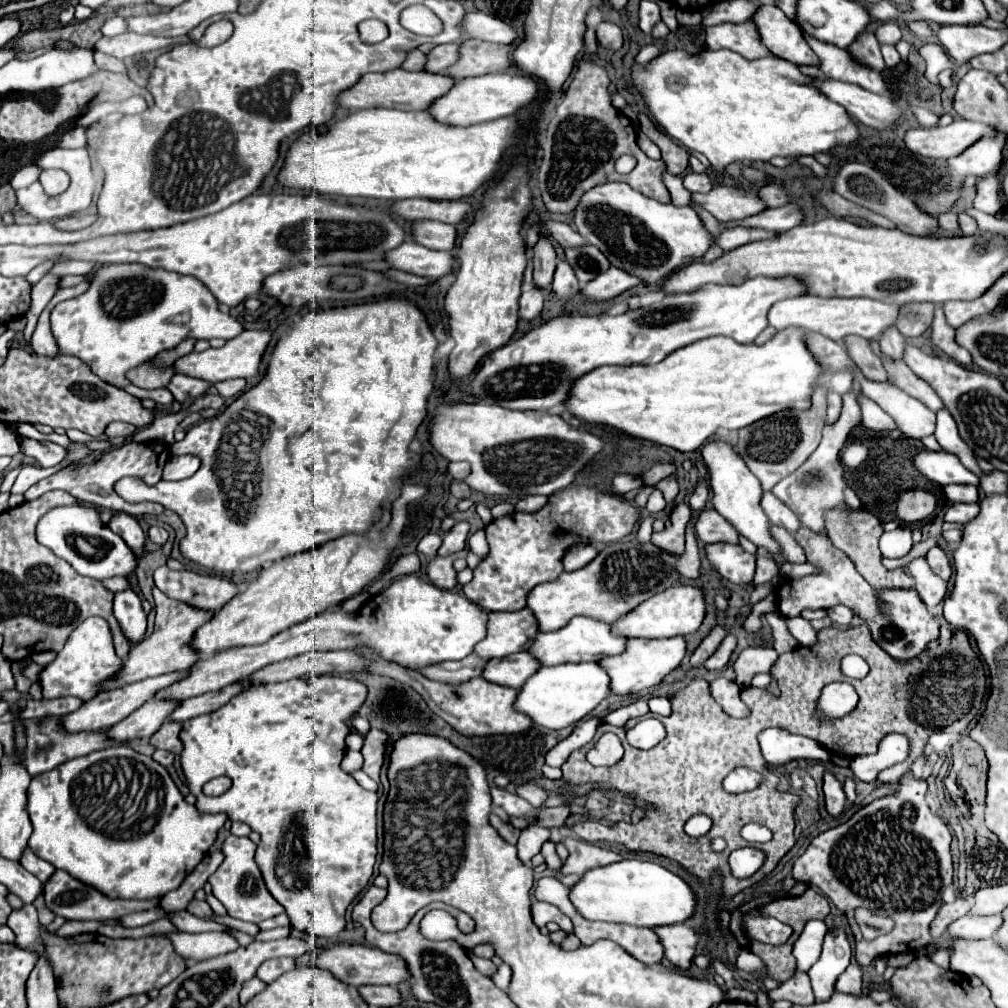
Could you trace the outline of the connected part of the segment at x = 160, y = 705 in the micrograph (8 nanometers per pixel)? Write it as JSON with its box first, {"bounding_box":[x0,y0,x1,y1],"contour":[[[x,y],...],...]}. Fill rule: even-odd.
{"bounding_box":[106,700,178,740],"contour":[[[174,700],[146,702],[142,708],[134,710],[130,716],[126,716],[106,732],[110,732],[114,740],[148,740],[164,724],[174,706],[178,706],[178,702]]]}

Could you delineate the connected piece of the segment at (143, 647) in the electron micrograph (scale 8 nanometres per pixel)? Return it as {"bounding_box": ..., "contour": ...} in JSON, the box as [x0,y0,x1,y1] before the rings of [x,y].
{"bounding_box":[100,588,212,690],"contour":[[[152,588],[152,594],[154,594],[154,604],[156,604],[154,632],[130,648],[130,654],[124,660],[122,668],[110,680],[104,680],[100,684],[100,690],[114,690],[114,688],[138,682],[138,680],[146,680],[146,678],[154,678],[154,676],[162,676],[170,672],[182,672],[182,670],[188,670],[198,660],[198,654],[188,648],[188,642],[194,630],[202,626],[212,616],[212,612],[196,610],[178,600],[170,600],[158,588]]]}

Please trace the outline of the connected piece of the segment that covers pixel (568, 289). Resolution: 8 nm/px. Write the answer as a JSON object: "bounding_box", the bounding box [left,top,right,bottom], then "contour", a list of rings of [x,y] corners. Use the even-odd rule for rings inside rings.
{"bounding_box":[552,260,580,300],"contour":[[[560,260],[554,272],[554,282],[552,282],[552,292],[558,294],[564,300],[570,300],[572,296],[576,296],[580,292],[580,284],[578,278],[574,274],[574,270],[570,268],[570,264],[566,264],[566,260]]]}

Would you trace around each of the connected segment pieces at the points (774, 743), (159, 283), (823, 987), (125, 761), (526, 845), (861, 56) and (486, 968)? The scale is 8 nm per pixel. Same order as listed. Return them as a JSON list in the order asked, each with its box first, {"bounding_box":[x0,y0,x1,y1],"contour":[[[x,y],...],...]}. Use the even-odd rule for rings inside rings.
[{"bounding_box":[760,728,831,766],"contour":[[[770,728],[760,734],[760,746],[764,748],[764,758],[768,764],[774,766],[784,766],[792,760],[816,760],[827,761],[831,757],[830,751],[824,746],[804,738],[804,736],[794,736],[786,730]]]},{"bounding_box":[50,264,242,388],"contour":[[[104,264],[96,268],[88,276],[88,290],[84,294],[56,304],[50,316],[50,326],[62,354],[78,356],[100,380],[118,388],[130,384],[130,380],[126,380],[130,368],[138,368],[138,364],[148,362],[162,350],[176,348],[186,338],[230,340],[242,332],[240,322],[230,314],[220,312],[214,294],[196,276],[182,276],[146,264]]]},{"bounding_box":[808,930,852,1002],"contour":[[[830,930],[826,934],[818,962],[808,970],[816,1002],[824,1002],[834,994],[834,984],[838,976],[848,968],[850,958],[852,950],[844,930]]]},{"bounding_box":[28,744,227,900],"contour":[[[126,744],[90,752],[90,756],[68,760],[56,770],[34,777],[28,788],[28,814],[34,826],[32,852],[36,856],[48,860],[54,868],[70,872],[82,884],[92,884],[104,896],[122,900],[154,900],[176,890],[204,860],[227,820],[224,814],[200,814],[186,804],[166,768]],[[132,780],[140,780],[140,794],[130,792]]]},{"bounding_box":[516,826,550,864],"contour":[[[528,826],[526,830],[522,830],[520,840],[516,844],[518,848],[518,858],[524,864],[530,864],[530,858],[536,856],[540,852],[540,846],[550,838],[550,830],[548,828],[540,828],[540,826]]]},{"bounding_box":[846,30,884,72],"contour":[[[864,30],[860,36],[856,36],[854,44],[850,44],[846,50],[852,54],[852,58],[858,64],[862,64],[862,66],[866,66],[870,70],[876,70],[876,72],[884,70],[884,60],[882,60],[882,54],[880,54],[880,44],[878,44],[878,40],[874,38],[872,32]]]},{"bounding_box":[470,954,496,976],"contour":[[[470,954],[470,958],[472,958],[474,966],[476,966],[476,968],[478,968],[482,974],[492,976],[492,974],[496,972],[496,966],[492,964],[492,960],[486,960],[486,958],[476,958],[476,956],[472,956],[472,954]]]}]

